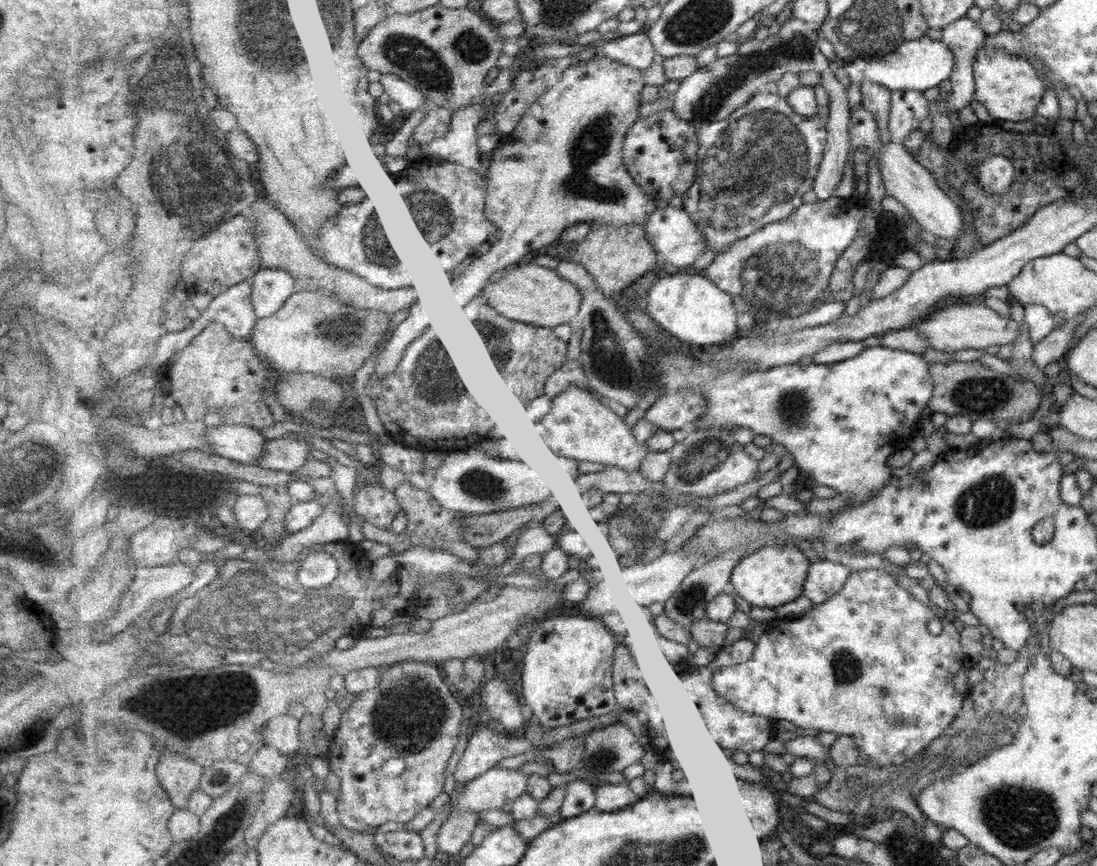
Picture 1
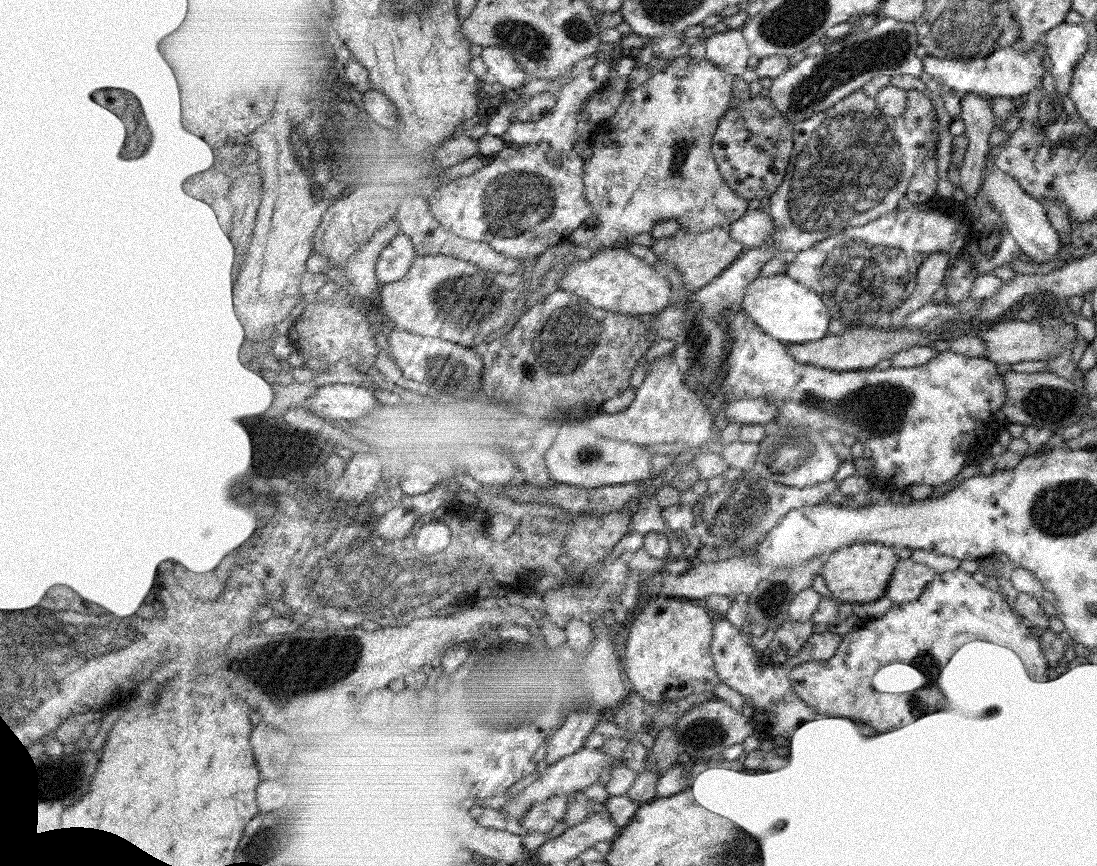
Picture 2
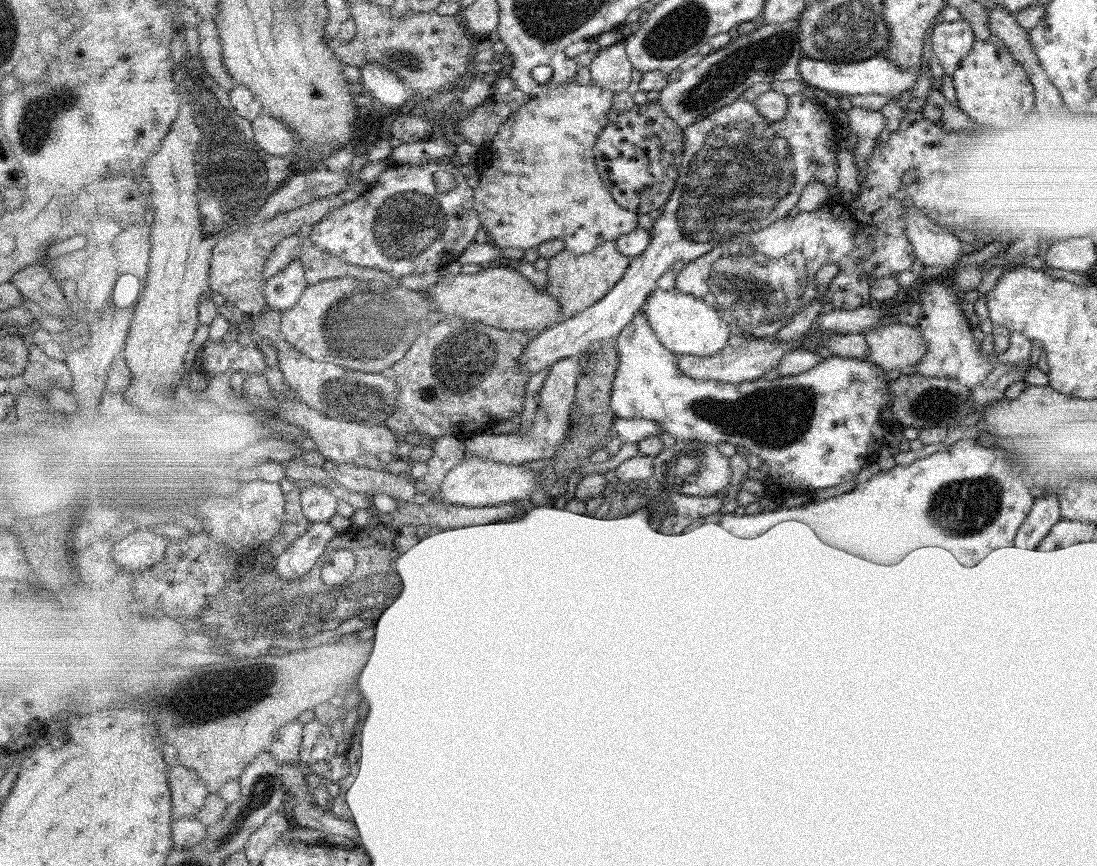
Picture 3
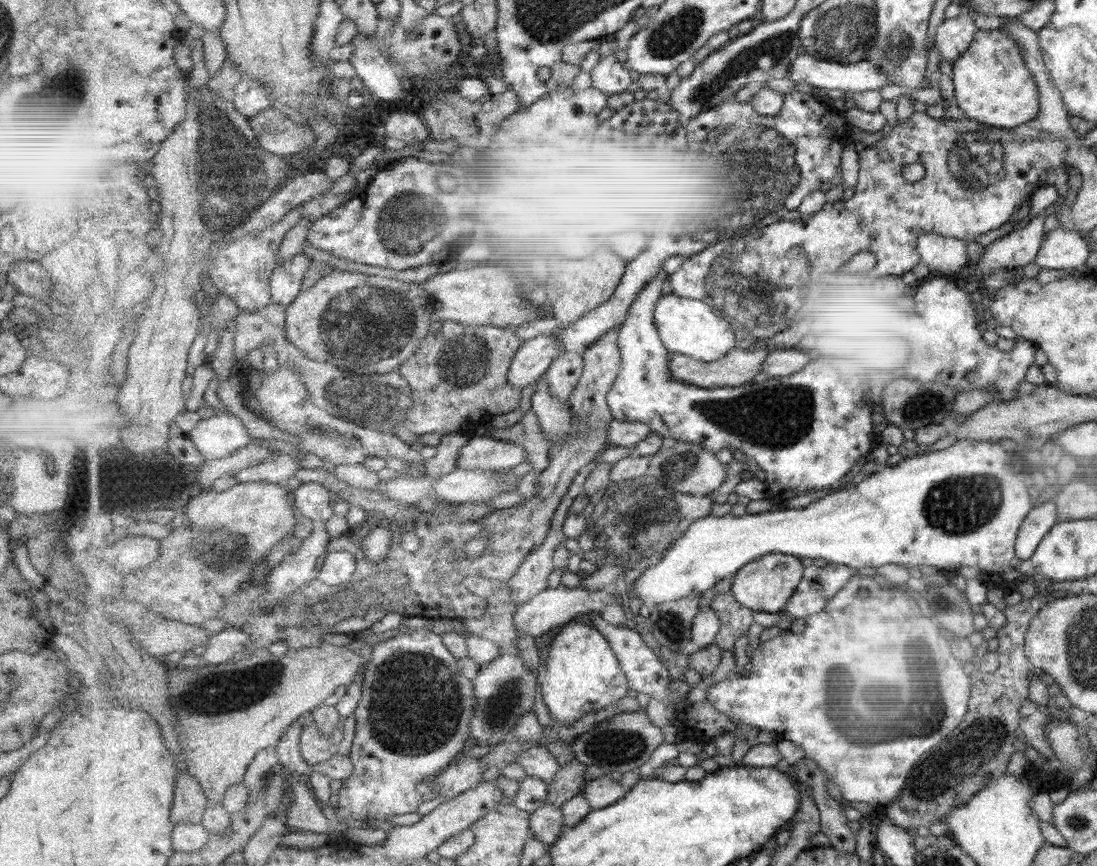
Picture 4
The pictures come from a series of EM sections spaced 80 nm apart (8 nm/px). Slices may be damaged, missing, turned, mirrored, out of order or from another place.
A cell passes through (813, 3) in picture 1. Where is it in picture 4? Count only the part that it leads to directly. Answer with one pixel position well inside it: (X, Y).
(779, 0)

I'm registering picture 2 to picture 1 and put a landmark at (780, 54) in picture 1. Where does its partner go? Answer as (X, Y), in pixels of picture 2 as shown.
(874, 57)

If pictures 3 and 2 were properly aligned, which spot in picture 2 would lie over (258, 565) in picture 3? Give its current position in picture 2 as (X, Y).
(354, 536)

